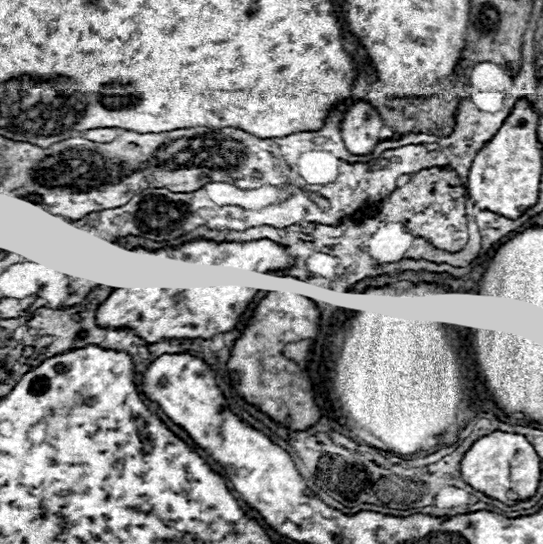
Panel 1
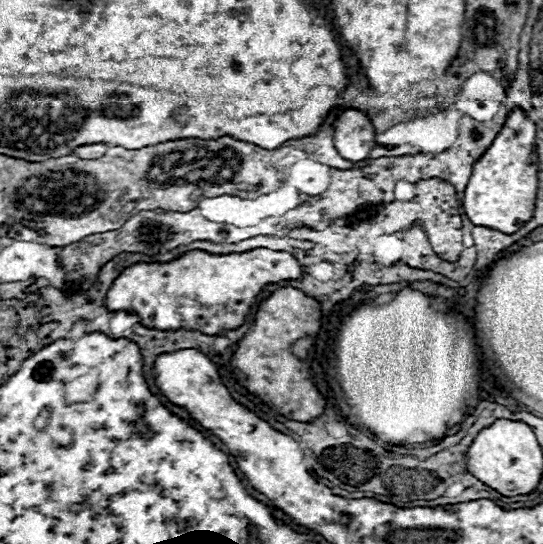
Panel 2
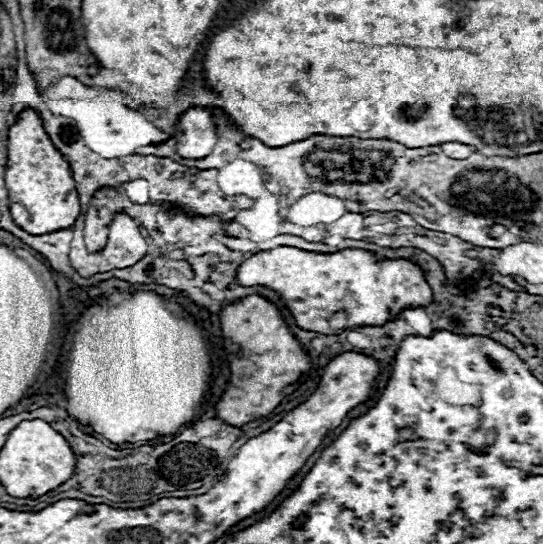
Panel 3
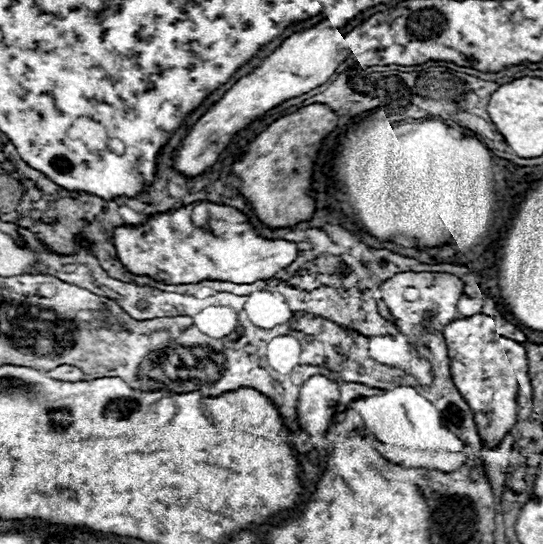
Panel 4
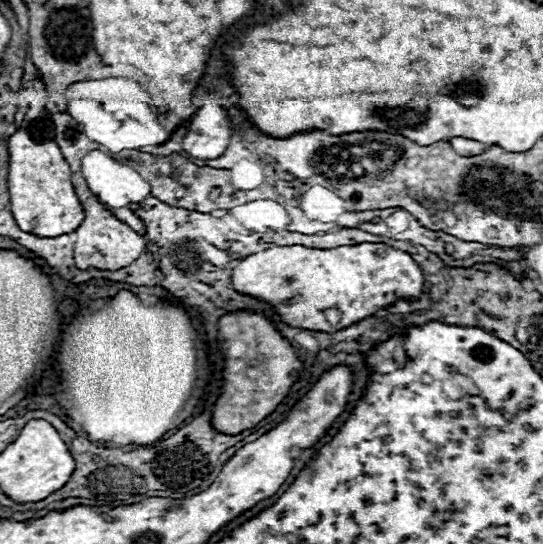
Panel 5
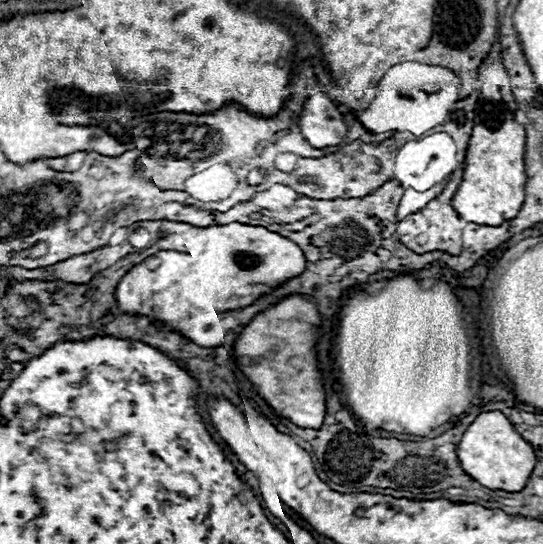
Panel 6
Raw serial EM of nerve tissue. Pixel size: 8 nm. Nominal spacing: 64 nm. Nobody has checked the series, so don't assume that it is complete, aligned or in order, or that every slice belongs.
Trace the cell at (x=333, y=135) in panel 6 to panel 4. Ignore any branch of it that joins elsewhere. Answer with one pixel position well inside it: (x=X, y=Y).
(x=317, y=400)

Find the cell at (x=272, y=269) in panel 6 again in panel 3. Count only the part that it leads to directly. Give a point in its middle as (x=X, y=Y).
(x=372, y=292)

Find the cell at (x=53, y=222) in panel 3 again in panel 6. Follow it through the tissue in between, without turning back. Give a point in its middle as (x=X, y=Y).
(x=494, y=189)

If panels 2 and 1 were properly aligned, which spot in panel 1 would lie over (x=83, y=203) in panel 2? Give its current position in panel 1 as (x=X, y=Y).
(x=88, y=180)

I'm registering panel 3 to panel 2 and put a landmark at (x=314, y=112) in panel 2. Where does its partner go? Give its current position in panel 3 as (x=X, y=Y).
(x=228, y=112)

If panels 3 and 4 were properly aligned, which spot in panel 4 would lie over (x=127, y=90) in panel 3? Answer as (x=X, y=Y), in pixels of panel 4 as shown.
(x=392, y=457)

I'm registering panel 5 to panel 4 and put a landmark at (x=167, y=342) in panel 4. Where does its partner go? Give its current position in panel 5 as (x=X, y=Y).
(x=370, y=184)

